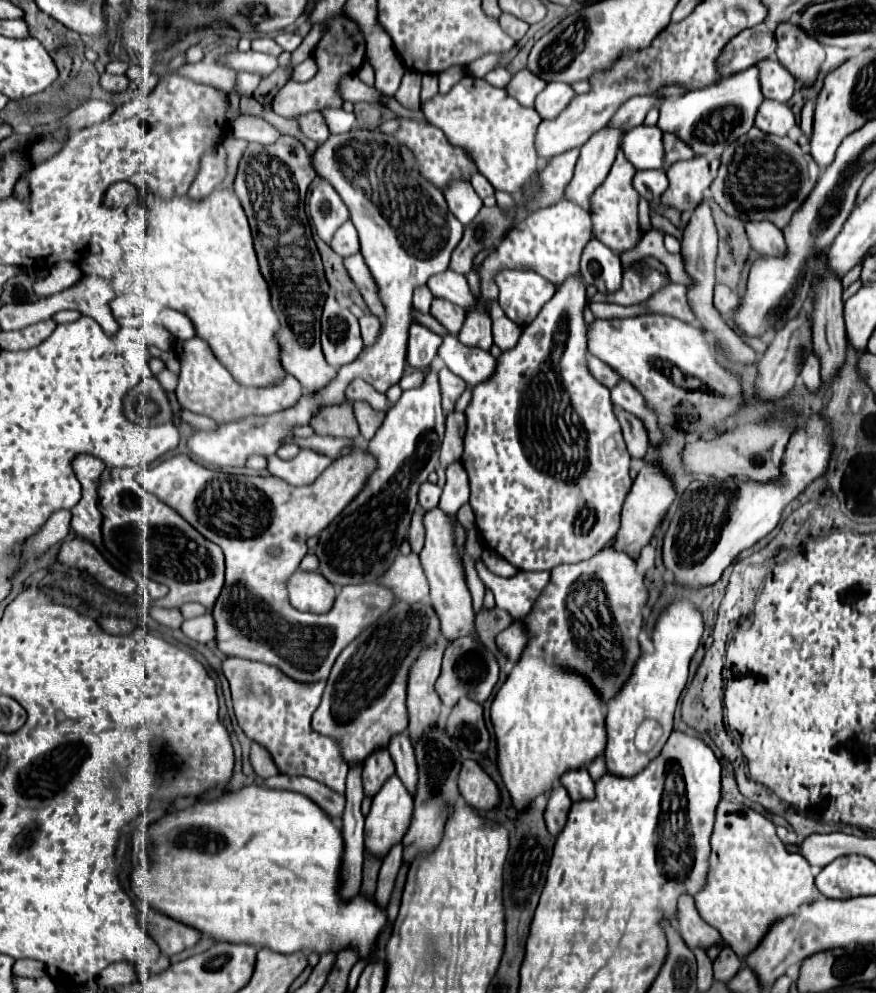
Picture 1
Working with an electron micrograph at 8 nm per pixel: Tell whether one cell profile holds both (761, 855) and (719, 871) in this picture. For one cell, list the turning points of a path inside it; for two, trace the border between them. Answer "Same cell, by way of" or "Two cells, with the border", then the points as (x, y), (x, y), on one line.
Same cell, by way of (741, 864)

